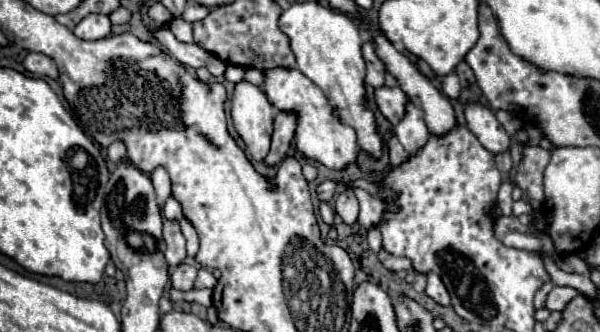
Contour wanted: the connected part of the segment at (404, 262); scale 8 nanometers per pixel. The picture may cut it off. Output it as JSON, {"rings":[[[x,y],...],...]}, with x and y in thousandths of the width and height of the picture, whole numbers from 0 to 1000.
{"rings":[[[640,750],[630,756],[630,780],[633,780],[633,792],[637,792],[643,810],[650,810],[650,816],[670,816],[670,810],[680,816],[680,810],[683,810],[680,780],[667,780],[667,774],[647,768],[647,756],[640,756]]]}

